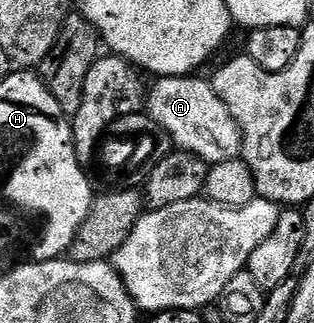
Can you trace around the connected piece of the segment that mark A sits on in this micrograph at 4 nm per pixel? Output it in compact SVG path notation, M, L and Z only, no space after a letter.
M165 75L146 91L146 113L159 125L179 150L202 157L208 164L241 158L242 133L238 121L230 117L230 109L222 105L222 97L214 93L207 78L192 75Z

